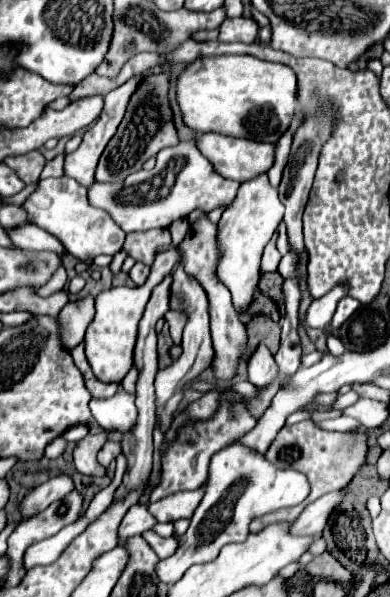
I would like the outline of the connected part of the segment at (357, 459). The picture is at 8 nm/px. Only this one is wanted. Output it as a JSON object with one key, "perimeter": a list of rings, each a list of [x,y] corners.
{"perimeter":[[[307,420],[307,422],[293,424],[293,426],[283,426],[279,430],[277,438],[273,440],[273,444],[269,446],[265,458],[279,468],[295,468],[295,470],[303,472],[311,484],[311,494],[299,506],[285,508],[285,510],[273,512],[273,514],[265,514],[265,516],[253,520],[251,532],[255,532],[255,534],[261,532],[269,524],[295,520],[301,514],[301,510],[307,504],[311,504],[313,500],[317,500],[323,494],[329,494],[333,490],[345,488],[351,482],[351,476],[355,476],[357,470],[367,460],[367,436],[365,434],[351,434],[351,432],[325,432],[325,430],[319,430],[311,420]]]}

